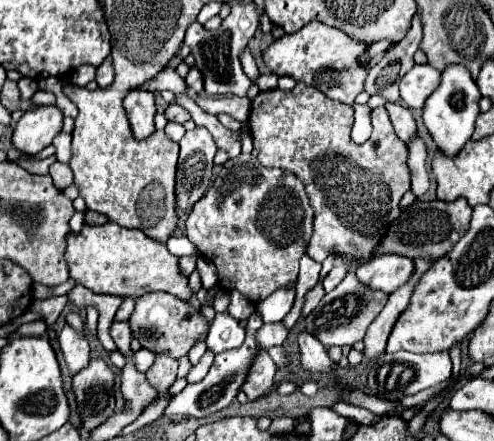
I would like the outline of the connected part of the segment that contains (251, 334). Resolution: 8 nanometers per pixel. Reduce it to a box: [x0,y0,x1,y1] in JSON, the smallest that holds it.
[164,329,260,417]

